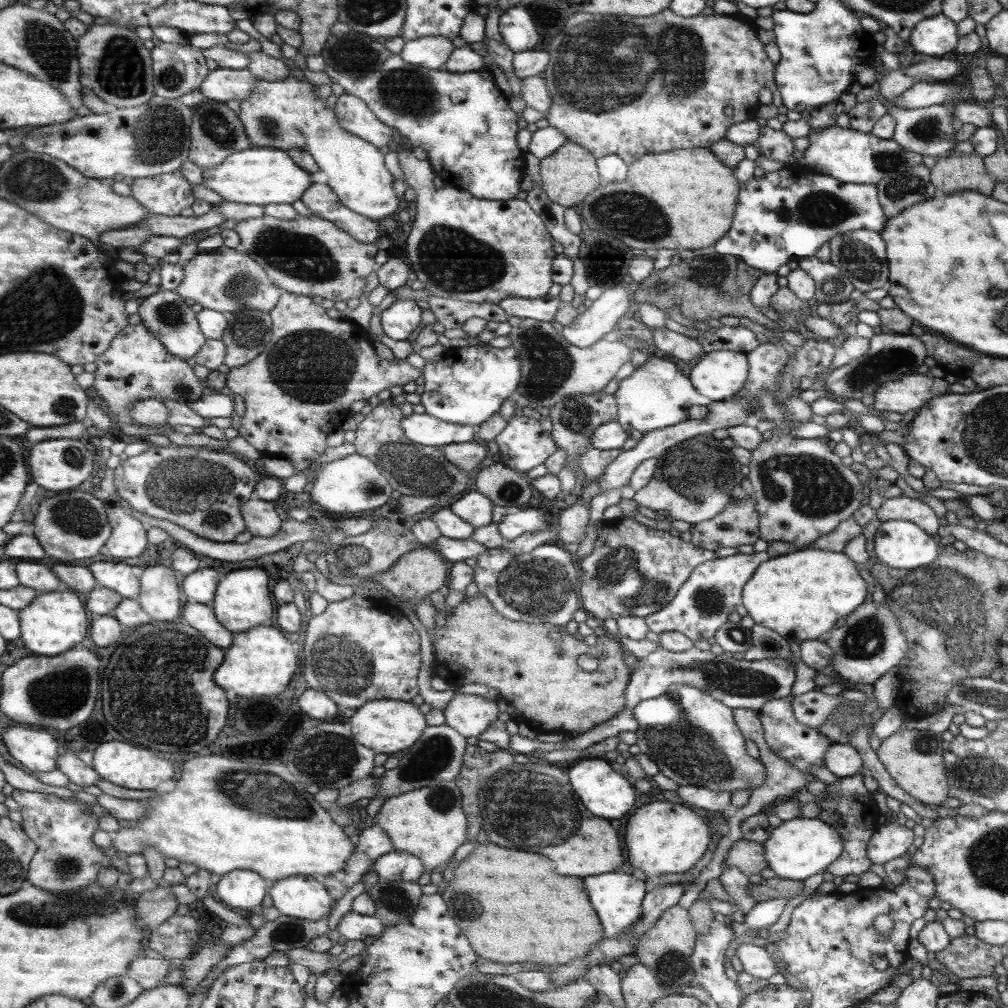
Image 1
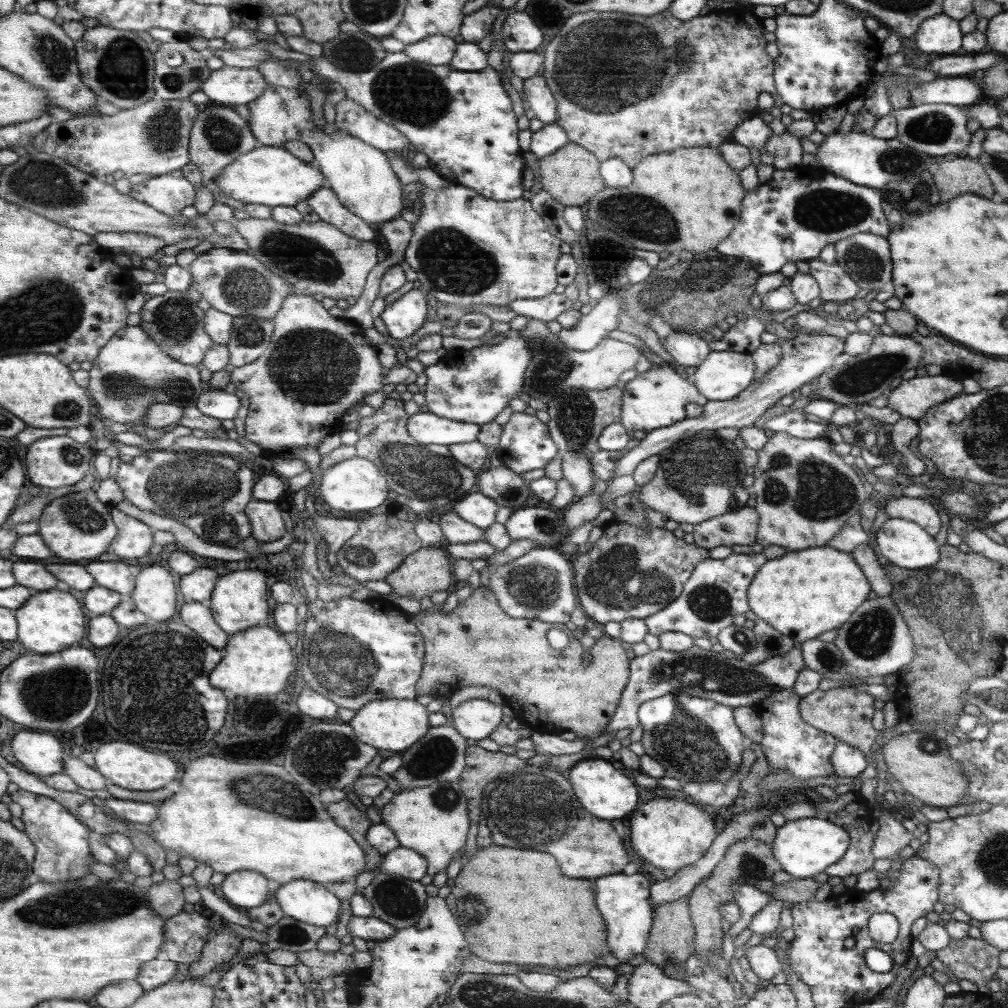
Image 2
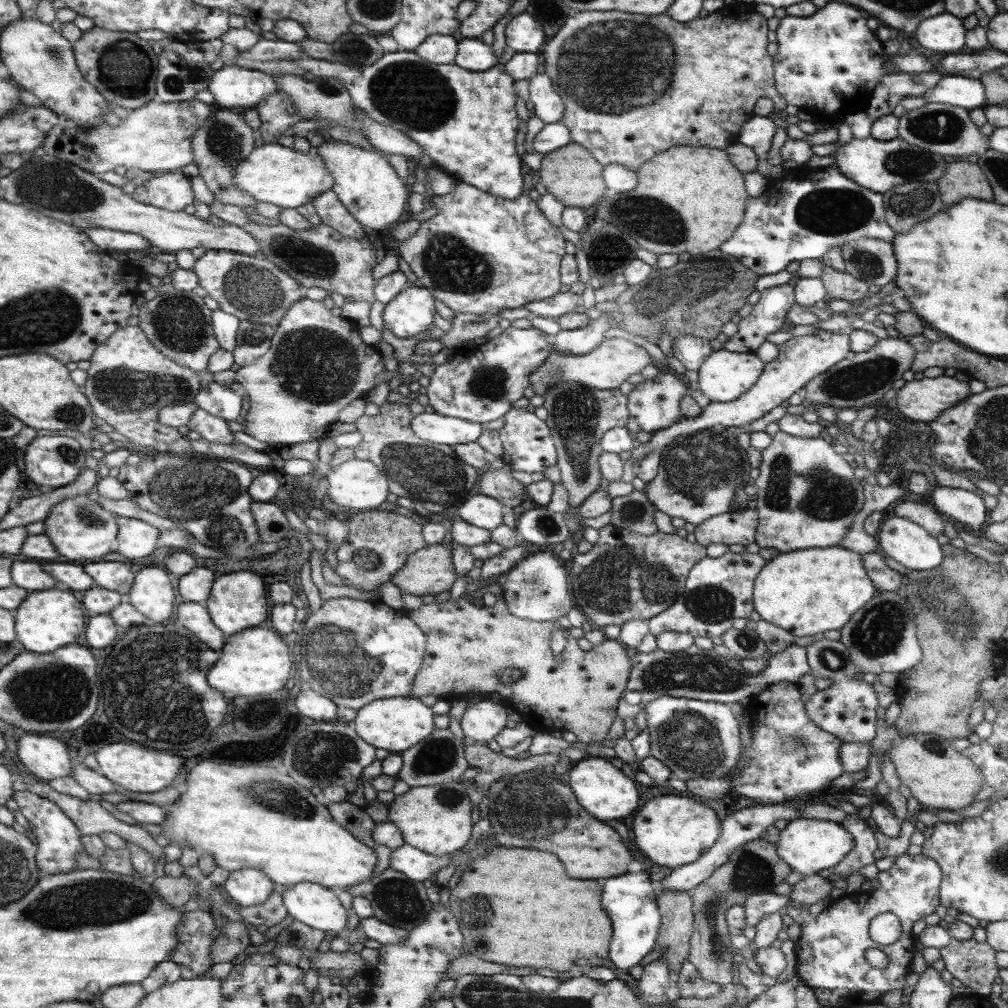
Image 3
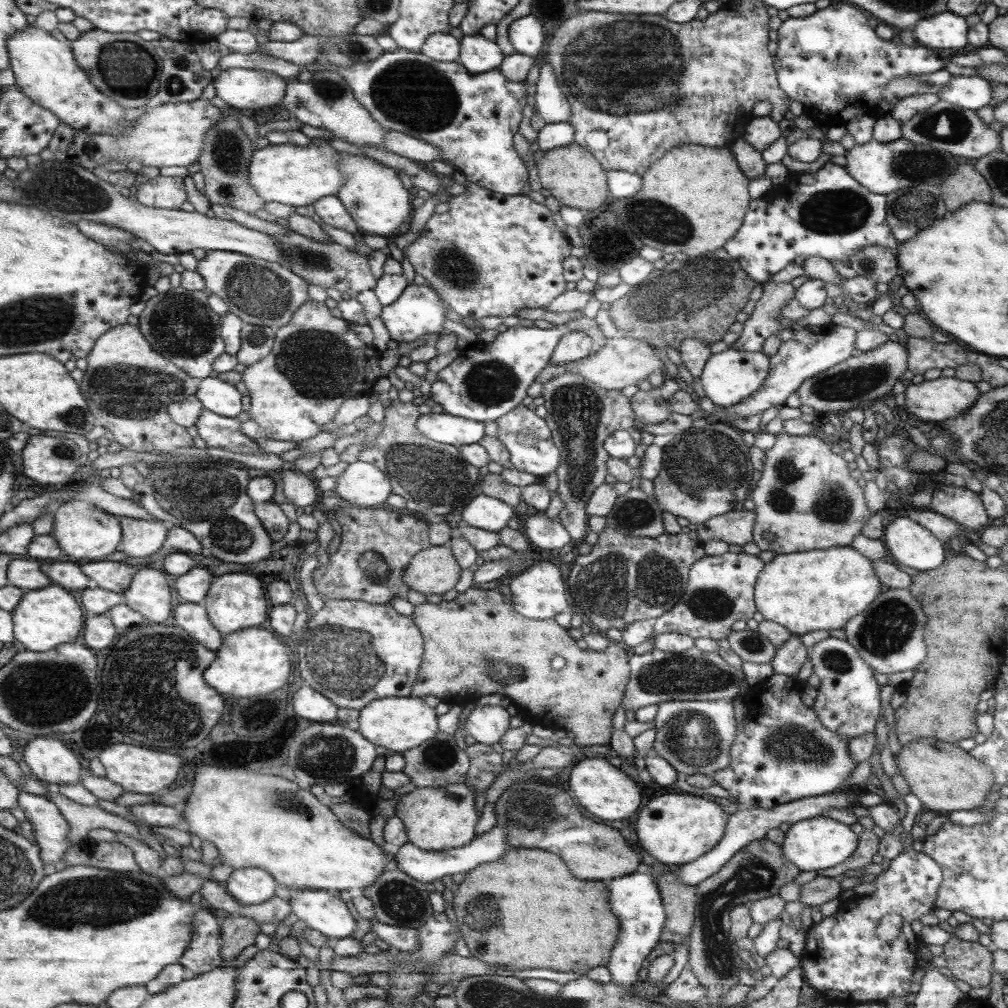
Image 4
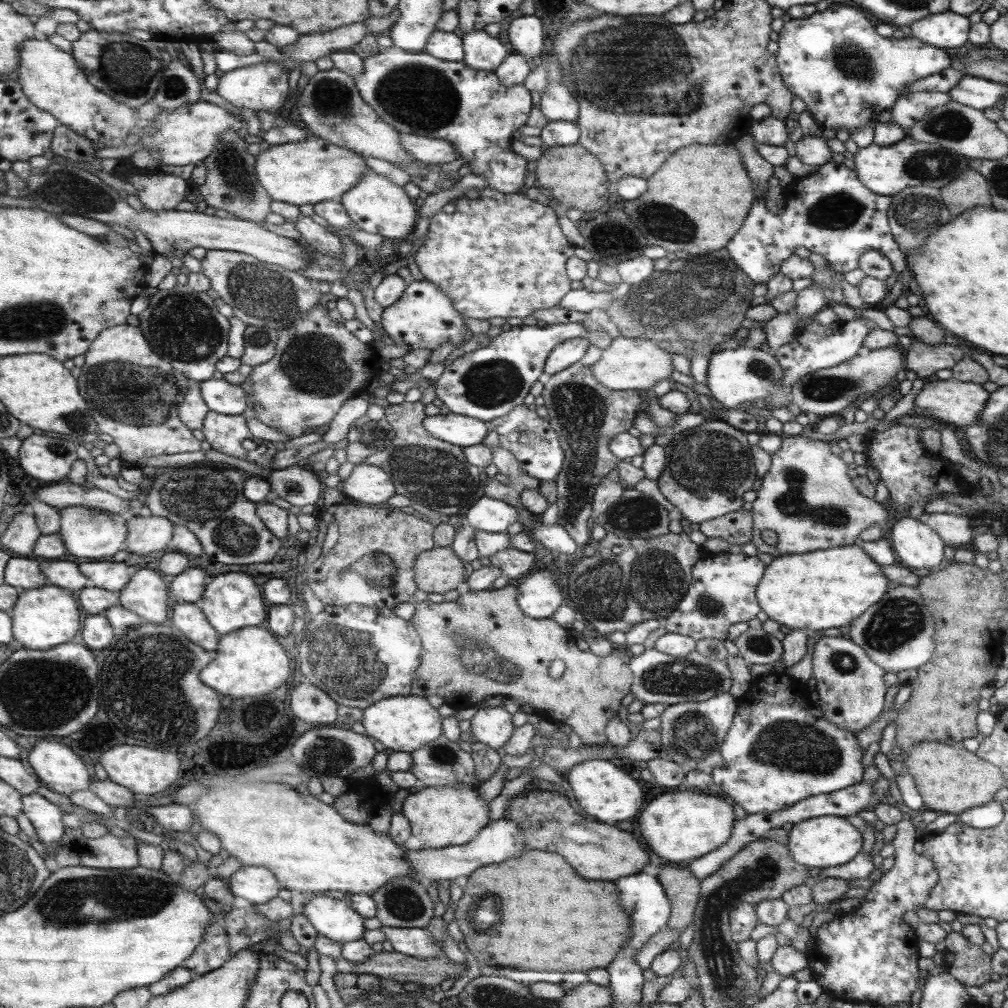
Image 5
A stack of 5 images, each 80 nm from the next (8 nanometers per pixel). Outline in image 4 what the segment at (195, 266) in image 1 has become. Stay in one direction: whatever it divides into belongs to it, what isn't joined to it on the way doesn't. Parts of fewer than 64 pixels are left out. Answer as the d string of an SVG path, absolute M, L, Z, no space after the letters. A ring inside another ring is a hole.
M208 251L199 261L196 271L206 280L206 288L219 296L228 305L228 310L242 319L244 324L269 326L279 330L294 319L294 314L303 305L310 302L309 281L280 262L258 259L238 252Z

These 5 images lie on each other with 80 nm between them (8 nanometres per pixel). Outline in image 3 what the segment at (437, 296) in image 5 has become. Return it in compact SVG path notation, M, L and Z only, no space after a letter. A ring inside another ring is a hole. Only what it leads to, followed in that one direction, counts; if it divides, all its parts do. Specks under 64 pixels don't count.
M406 287L386 305L385 327L399 338L409 338L425 332L433 324L433 294L430 289Z

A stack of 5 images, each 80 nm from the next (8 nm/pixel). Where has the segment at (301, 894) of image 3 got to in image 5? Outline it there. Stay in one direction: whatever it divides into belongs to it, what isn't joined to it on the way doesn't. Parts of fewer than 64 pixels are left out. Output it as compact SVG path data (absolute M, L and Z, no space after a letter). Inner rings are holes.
M325 893L306 895L302 913L323 936L339 943L361 940L365 934L363 916L343 899Z

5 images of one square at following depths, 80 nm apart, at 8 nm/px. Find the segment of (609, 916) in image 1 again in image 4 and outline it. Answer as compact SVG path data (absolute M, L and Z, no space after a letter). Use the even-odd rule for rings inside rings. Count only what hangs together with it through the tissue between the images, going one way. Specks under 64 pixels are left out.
M633 872L629 876L609 880L609 884L611 908L615 908L615 912L619 912L619 920L623 920L623 936L619 936L619 944L615 942L615 950L611 952L611 964L605 967L611 974L611 981L632 995L631 986L638 980L639 968L646 965L647 955L662 936L662 928L666 924L665 909L658 887L653 883L650 874Z

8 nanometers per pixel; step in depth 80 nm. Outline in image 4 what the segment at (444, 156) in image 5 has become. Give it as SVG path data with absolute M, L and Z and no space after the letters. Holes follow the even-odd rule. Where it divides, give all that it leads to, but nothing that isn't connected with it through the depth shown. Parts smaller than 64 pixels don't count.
M385 131L384 146L387 151L417 161L424 166L428 166L432 160L442 160L442 153L438 151L438 148L434 148L433 144L425 140L417 140L399 131Z

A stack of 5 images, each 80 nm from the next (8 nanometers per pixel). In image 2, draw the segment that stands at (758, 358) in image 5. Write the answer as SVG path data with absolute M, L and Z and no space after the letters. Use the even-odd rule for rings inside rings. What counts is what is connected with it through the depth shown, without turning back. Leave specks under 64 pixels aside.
M709 351L692 375L695 388L708 401L735 399L754 377L753 357L729 351Z

